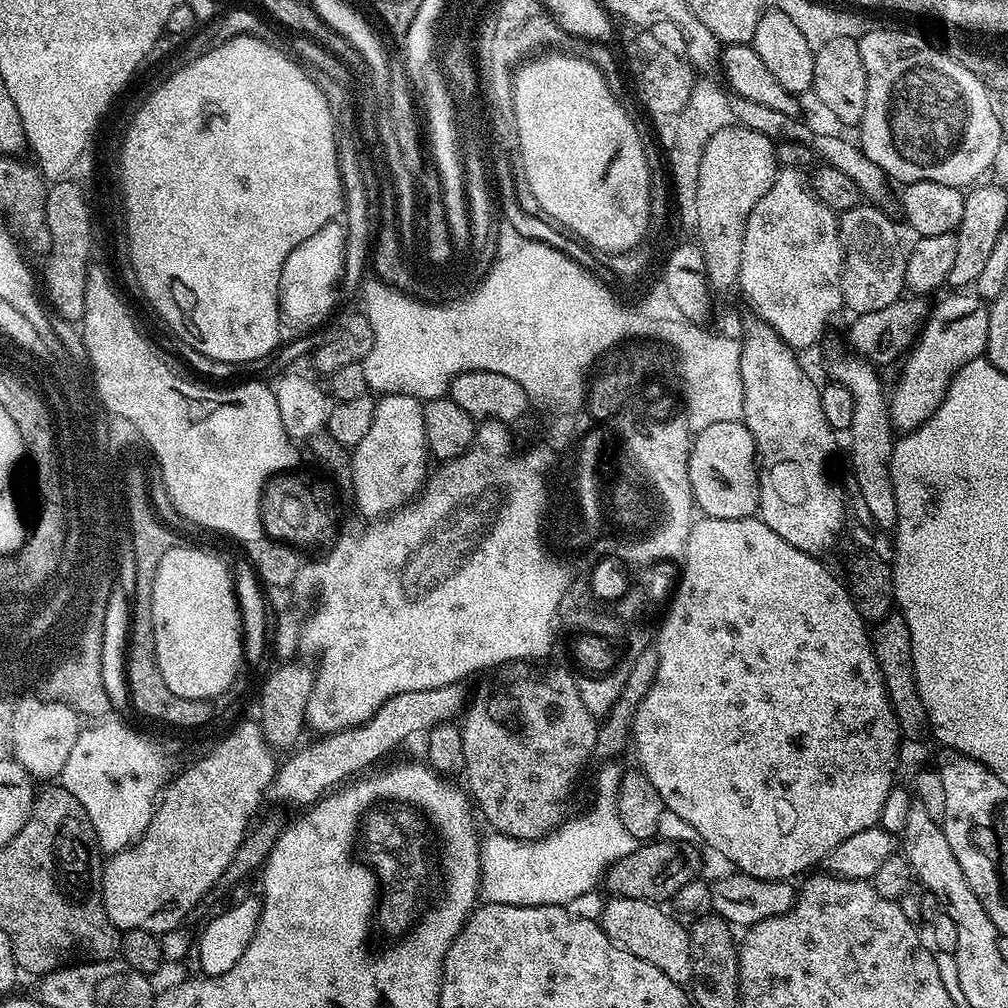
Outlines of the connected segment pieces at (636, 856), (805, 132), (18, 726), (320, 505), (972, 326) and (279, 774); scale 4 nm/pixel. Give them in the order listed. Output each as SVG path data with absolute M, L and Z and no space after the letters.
M653 839L641 843L626 858L614 861L604 873L603 887L609 888L612 896L625 896L653 902L671 901L678 890L691 880L697 879L700 872L700 852L695 843Z
M736 96L732 104L735 119L739 125L761 133L763 136L769 136L773 142L794 140L798 143L808 144L824 164L834 166L834 170L842 170L842 174L847 174L850 178L854 178L854 182L858 182L858 188L865 201L876 206L885 203L883 200L887 198L888 187L890 187L888 175L878 166L874 166L874 162L870 162L870 158L866 158L863 150L859 147L850 145L849 142L842 141L841 138L830 138L812 133L803 119L790 114L782 114L779 110L770 110L770 106L762 106L759 102L750 102L746 98Z
M30 694L10 715L13 745L11 755L37 781L59 777L70 749L82 727L82 716L68 703L47 700Z
M298 472L279 473L264 487L260 497L260 521L264 533L271 540L294 548L314 546L328 539L338 522L335 489L322 480L306 478Z
M956 290L948 295L952 296L931 305L918 343L907 353L896 389L890 392L892 426L904 434L913 432L938 410L959 368L981 359L988 351L989 305L972 290Z
M463 683L447 684L438 686L434 690L406 690L402 694L394 694L381 708L372 715L365 724L359 724L353 728L347 728L341 732L329 732L316 738L313 744L305 743L297 747L291 753L288 761L281 763L276 770L276 777L270 782L266 790L269 801L276 804L304 804L311 806L322 796L327 796L337 786L367 773L373 767L375 760L380 760L383 756L388 756L403 740L408 740L411 736L427 734L435 724L447 724L455 721L467 709L470 703L470 692L464 689Z

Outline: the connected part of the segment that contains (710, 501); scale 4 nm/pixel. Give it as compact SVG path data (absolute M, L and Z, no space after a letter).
M743 419L730 422L714 422L714 426L706 426L695 433L692 442L692 453L688 459L690 470L690 486L695 507L700 508L705 517L714 518L746 518L756 516L760 507L760 474L756 455L756 439L750 434Z

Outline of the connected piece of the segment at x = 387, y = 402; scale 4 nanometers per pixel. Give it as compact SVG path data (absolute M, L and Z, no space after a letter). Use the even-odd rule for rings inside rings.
M389 392L376 400L374 422L356 448L351 449L352 487L356 504L367 518L392 515L420 495L429 475L428 438L424 421L424 404L416 396Z

